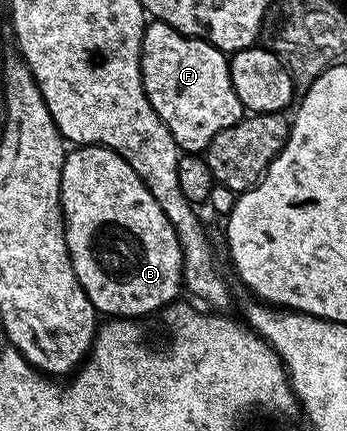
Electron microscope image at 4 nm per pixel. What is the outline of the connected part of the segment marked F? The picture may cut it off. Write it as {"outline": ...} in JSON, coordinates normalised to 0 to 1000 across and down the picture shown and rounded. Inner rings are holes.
{"outline":[[[429,49],[415,63],[415,90],[403,104],[403,174],[421,223],[455,260],[467,288],[490,297],[490,316],[501,316],[507,336],[530,353],[585,353],[597,348],[605,325],[628,316],[651,297],[686,288],[706,271],[709,258],[674,213],[674,195],[663,186],[660,137],[648,118],[588,97],[576,88],[542,88],[476,51]]]}

